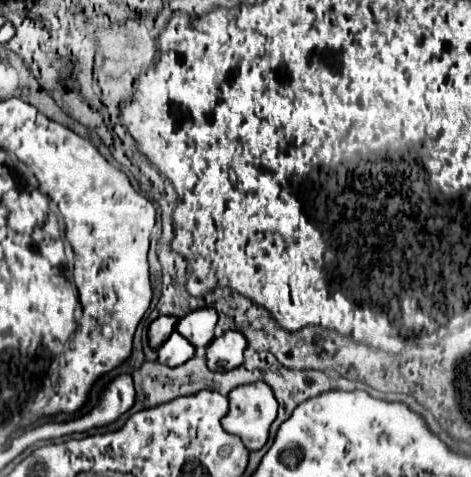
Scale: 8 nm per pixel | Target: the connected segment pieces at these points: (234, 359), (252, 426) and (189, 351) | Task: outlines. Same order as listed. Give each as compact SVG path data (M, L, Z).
M225 332L223 336L215 338L213 344L207 348L207 366L215 372L227 372L243 364L247 340L241 332Z
M263 382L245 384L245 386L231 390L231 394L229 394L229 414L223 418L223 428L229 434L239 436L247 450L261 450L265 446L267 438L269 438L269 426L273 424L275 416L277 416L277 400L275 400L271 388Z
M173 332L167 338L167 342L163 342L159 346L157 354L159 354L159 362L161 364L165 364L165 366L181 366L189 358L193 358L195 348L179 332Z

